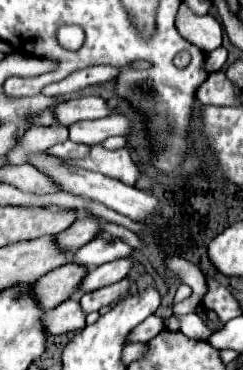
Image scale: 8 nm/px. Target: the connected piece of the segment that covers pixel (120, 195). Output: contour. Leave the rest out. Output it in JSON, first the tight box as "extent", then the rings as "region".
{"extent":[29,152,157,220],"region":[[[37,152],[37,156],[29,156],[29,164],[33,164],[37,170],[45,172],[47,176],[51,176],[65,192],[69,194],[75,194],[75,196],[83,196],[83,198],[89,198],[89,200],[97,200],[101,204],[105,204],[107,208],[123,214],[123,216],[129,216],[131,220],[145,220],[149,216],[153,216],[157,212],[157,198],[135,188],[135,186],[127,186],[119,180],[113,180],[109,176],[103,176],[99,172],[89,172],[89,170],[83,170],[83,168],[77,168],[73,164],[67,164],[63,162],[61,158],[57,156],[51,156],[47,152]]]}

